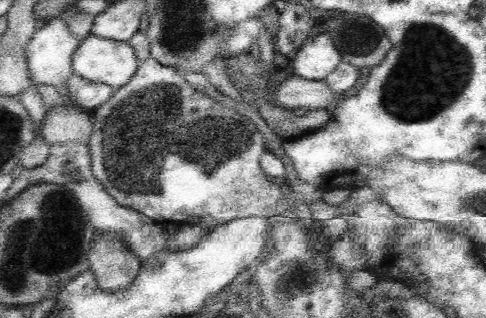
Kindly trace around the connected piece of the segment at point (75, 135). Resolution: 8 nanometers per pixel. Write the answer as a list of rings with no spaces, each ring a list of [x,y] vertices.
[[[58,102],[47,108],[38,133],[49,144],[88,140],[92,134],[92,111],[71,102]]]

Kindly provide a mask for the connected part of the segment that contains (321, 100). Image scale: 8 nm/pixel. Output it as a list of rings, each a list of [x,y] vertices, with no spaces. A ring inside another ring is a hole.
[[[298,75],[288,77],[278,86],[275,102],[287,111],[295,108],[332,110],[344,99],[342,93],[334,92],[325,79],[308,80]]]

